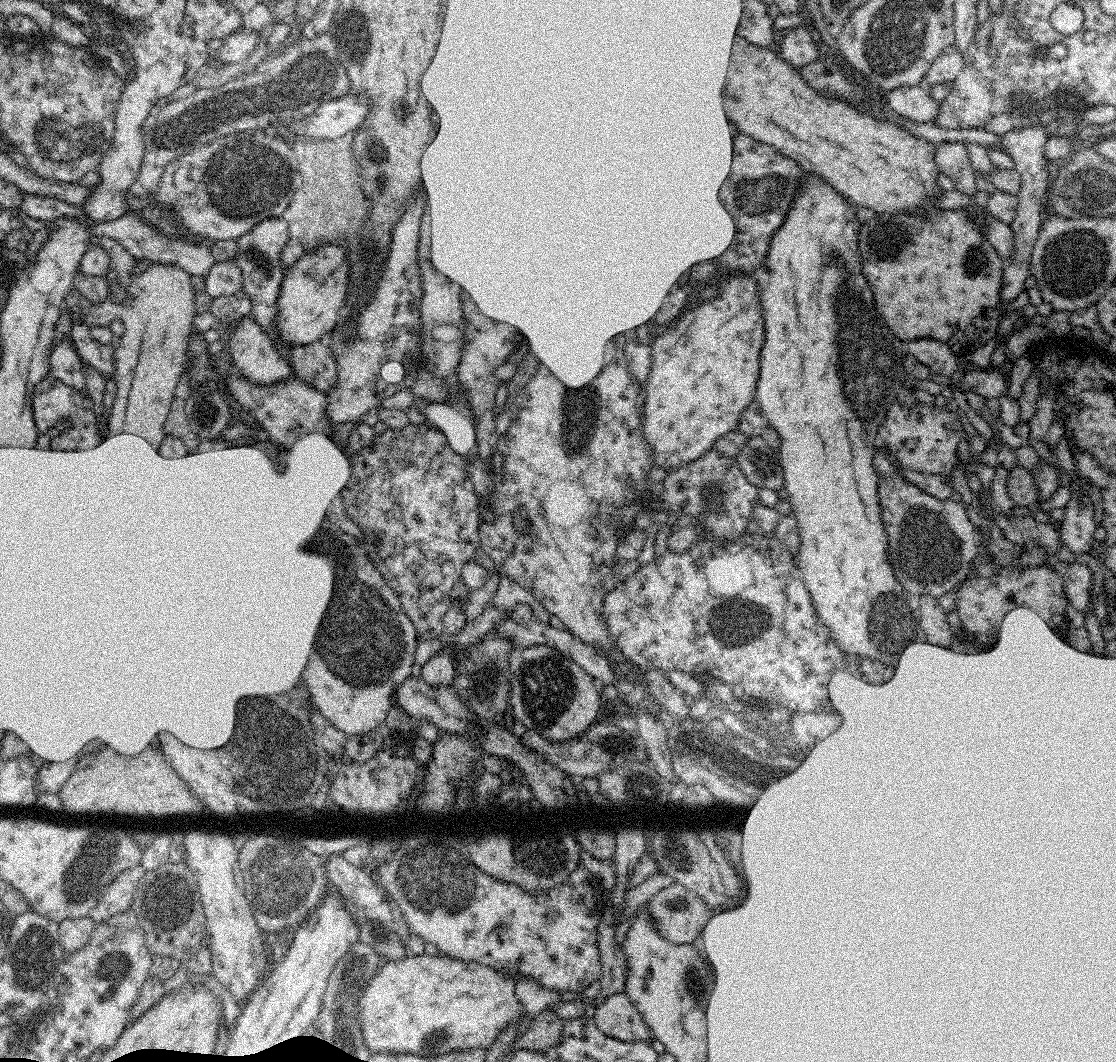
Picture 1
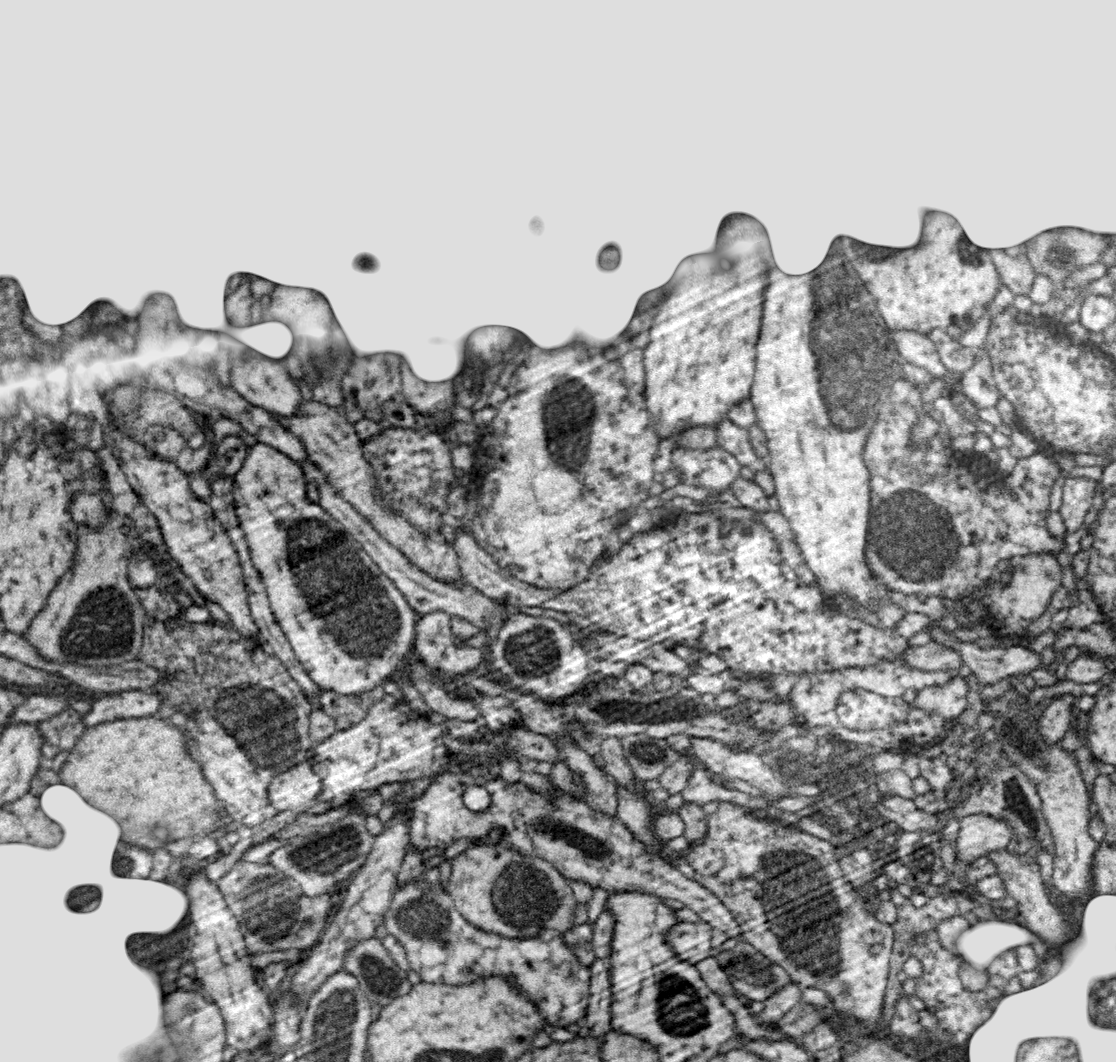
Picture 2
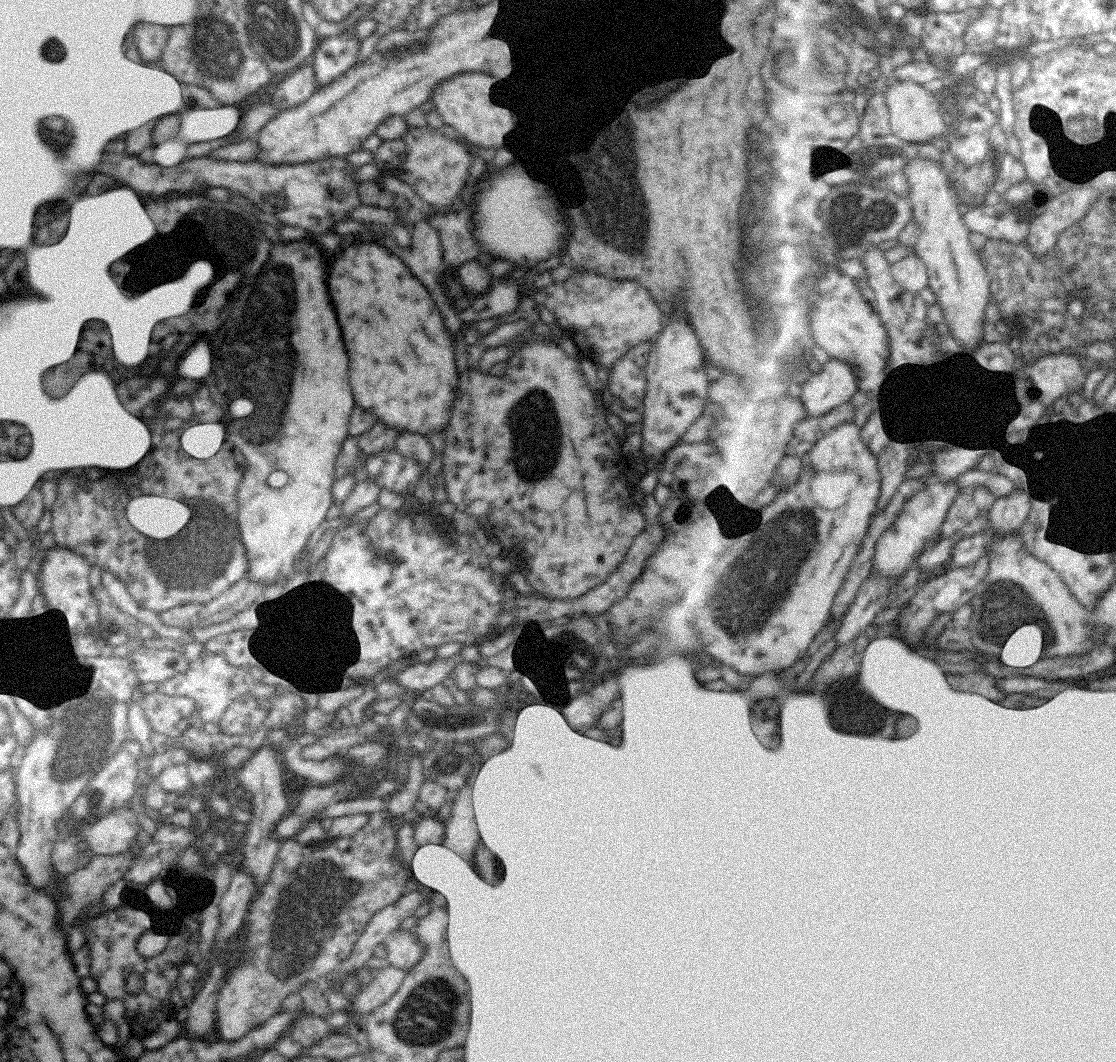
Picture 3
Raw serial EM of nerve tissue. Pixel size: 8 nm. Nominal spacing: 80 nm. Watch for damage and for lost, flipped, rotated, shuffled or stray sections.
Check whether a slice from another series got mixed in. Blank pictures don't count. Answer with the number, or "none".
none

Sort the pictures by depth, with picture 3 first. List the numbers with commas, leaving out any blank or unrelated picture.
3, 2, 1

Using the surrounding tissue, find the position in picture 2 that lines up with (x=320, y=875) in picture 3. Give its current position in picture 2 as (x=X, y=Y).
(x=784, y=866)

